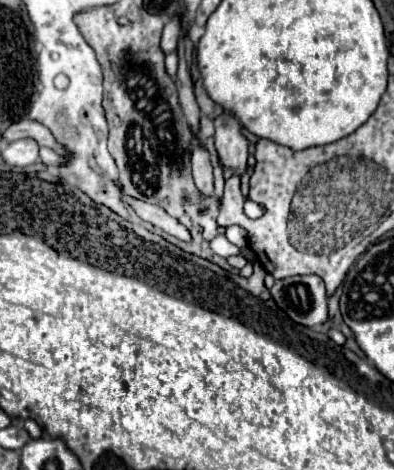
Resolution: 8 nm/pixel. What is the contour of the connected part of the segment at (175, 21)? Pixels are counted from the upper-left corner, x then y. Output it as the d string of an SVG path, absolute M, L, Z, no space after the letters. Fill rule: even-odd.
M173 16L173 18L165 24L163 36L161 36L161 50L163 50L165 54L171 54L171 52L177 48L179 32L181 32L181 18L179 18L179 16Z

